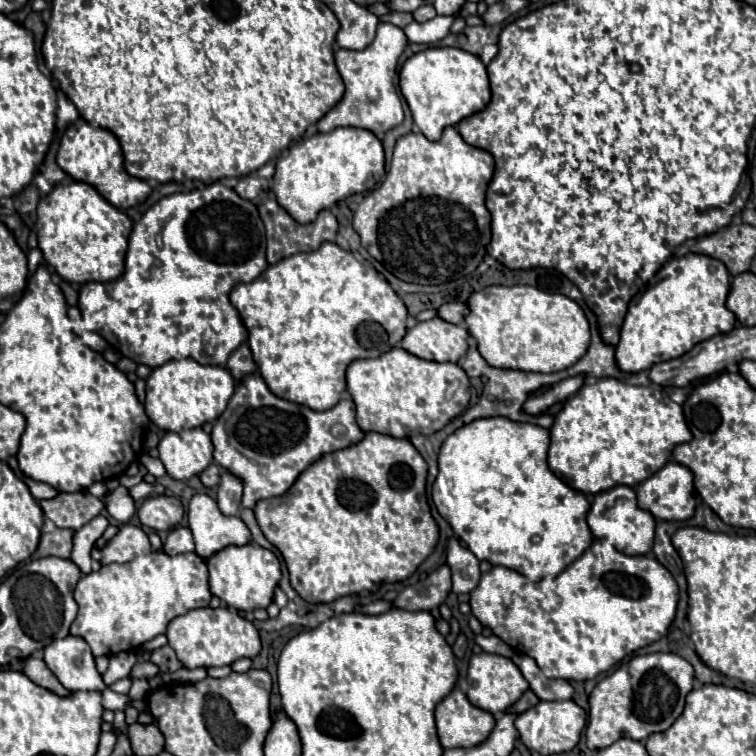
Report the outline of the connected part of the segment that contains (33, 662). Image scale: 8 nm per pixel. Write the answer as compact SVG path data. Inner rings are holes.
M29 658L27 666L23 670L37 686L47 688L49 692L57 694L57 696L69 696L71 692L67 688L61 686L61 682L55 678L55 674L45 666L45 662L41 658Z

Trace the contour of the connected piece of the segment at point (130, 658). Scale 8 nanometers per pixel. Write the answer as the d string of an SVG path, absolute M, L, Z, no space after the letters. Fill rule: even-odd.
M119 652L117 656L111 656L109 658L109 668L103 674L105 686L111 686L113 682L129 676L129 672L131 672L131 668L133 668L135 662L137 662L137 658L135 658L133 652Z

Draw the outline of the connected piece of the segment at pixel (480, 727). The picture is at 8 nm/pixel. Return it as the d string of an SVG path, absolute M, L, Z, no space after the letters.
M455 686L455 690L437 706L435 722L443 748L477 746L495 726L493 714L469 704L459 686Z

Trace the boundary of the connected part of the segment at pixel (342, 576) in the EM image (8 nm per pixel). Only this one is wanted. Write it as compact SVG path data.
M367 432L361 442L313 462L283 496L259 500L255 518L265 538L281 552L293 590L309 604L333 602L377 584L409 578L433 552L439 528L431 516L425 484L427 462L409 440Z

